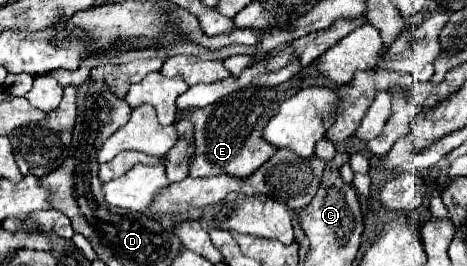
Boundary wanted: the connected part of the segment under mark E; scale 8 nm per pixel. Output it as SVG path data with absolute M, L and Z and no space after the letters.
M251 86L247 90L237 90L235 94L229 94L227 98L221 98L207 108L183 110L181 118L193 122L195 126L197 154L189 164L189 174L199 178L217 174L231 174L237 178L251 176L263 162L267 162L277 152L275 146L263 140L263 128L277 112L279 98L275 92L273 102L273 88L269 86Z

